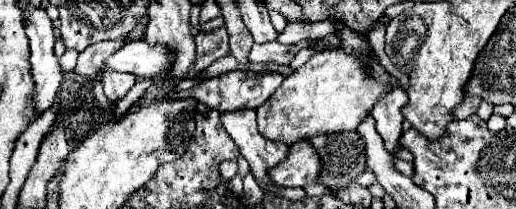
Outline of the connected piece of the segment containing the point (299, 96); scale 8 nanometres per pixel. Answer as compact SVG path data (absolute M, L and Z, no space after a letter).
M343 49L315 53L303 67L285 77L281 87L267 99L267 103L257 107L261 135L289 145L319 133L357 129L369 115L371 107L391 91L391 85L375 81L367 73L367 59L363 59L359 53L345 53Z

